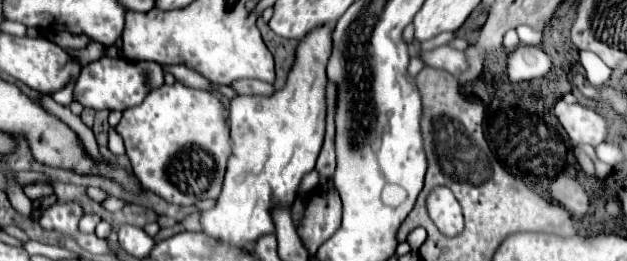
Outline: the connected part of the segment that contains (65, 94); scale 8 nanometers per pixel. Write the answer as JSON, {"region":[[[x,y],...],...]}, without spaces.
{"region":[[[69,80],[61,90],[57,90],[53,94],[53,100],[59,102],[59,104],[63,104],[63,106],[69,106],[69,102],[73,100],[73,88],[75,88],[75,80]]]}

